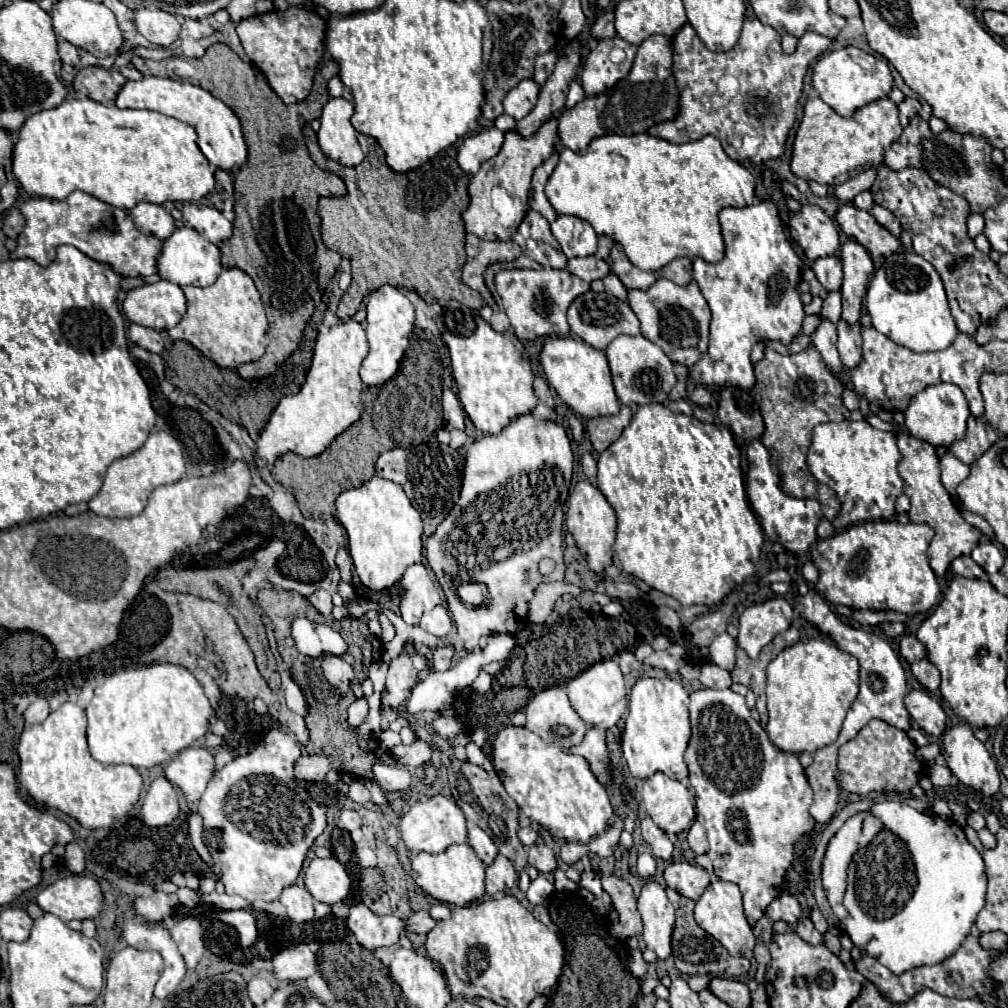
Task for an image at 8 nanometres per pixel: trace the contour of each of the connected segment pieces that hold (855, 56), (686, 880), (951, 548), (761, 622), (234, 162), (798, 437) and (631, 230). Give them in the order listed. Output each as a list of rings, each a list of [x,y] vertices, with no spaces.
[[[842,47],[836,51],[824,53],[812,69],[812,83],[818,95],[842,117],[850,117],[856,109],[888,97],[894,85],[888,61],[882,57],[870,55],[858,47]]]
[[[672,863],[664,869],[666,885],[676,889],[680,895],[688,899],[698,899],[704,889],[710,885],[710,875],[706,869],[692,863]]]
[[[906,433],[896,435],[896,443],[902,453],[898,471],[900,471],[900,477],[904,479],[904,493],[910,497],[908,517],[912,523],[926,523],[936,531],[928,549],[928,557],[930,557],[930,567],[934,569],[934,573],[944,575],[952,559],[956,559],[958,555],[970,555],[974,545],[980,541],[982,533],[974,525],[964,521],[956,505],[952,503],[948,491],[944,489],[940,481],[940,461],[938,461],[936,449]]]
[[[774,597],[774,599],[768,599],[764,603],[758,603],[758,605],[752,605],[748,607],[742,615],[740,615],[740,633],[738,633],[738,647],[742,647],[750,659],[758,657],[760,655],[760,649],[766,647],[778,633],[786,631],[792,623],[792,607],[786,599],[782,597]]]
[[[144,75],[138,81],[126,81],[126,85],[118,91],[116,105],[120,109],[150,109],[164,113],[168,117],[174,117],[178,121],[184,121],[192,125],[198,133],[198,146],[208,159],[209,163],[220,169],[234,169],[242,167],[246,163],[246,141],[240,131],[240,121],[234,115],[230,107],[226,107],[220,99],[216,99],[212,93],[206,89],[178,81],[178,79],[168,79],[168,77],[154,77],[154,75]]]
[[[808,345],[804,351],[790,357],[782,357],[774,349],[766,347],[764,359],[754,365],[754,373],[754,395],[766,425],[760,441],[768,447],[774,465],[778,465],[782,471],[782,489],[792,497],[808,497],[820,501],[824,517],[834,521],[842,509],[842,503],[828,485],[822,485],[818,479],[814,479],[806,465],[806,453],[810,447],[810,433],[816,425],[828,421],[844,421],[850,415],[850,411],[840,401],[840,379],[826,369],[826,363],[814,345]]]
[[[638,133],[638,135],[604,135],[604,137],[596,137],[590,145],[588,145],[588,151],[586,153],[574,153],[572,149],[566,149],[562,147],[560,149],[560,159],[558,159],[558,165],[556,169],[552,171],[548,183],[546,183],[546,197],[548,201],[552,203],[552,207],[556,209],[558,215],[574,215],[578,219],[584,219],[588,221],[594,231],[598,235],[608,235],[612,237],[616,243],[622,245],[626,257],[642,271],[658,271],[660,267],[664,267],[666,263],[670,263],[672,259],[678,259],[678,257],[702,257],[704,261],[710,261],[710,263],[716,263],[720,261],[725,254],[725,243],[720,233],[720,223],[718,223],[718,211],[724,209],[724,207],[744,207],[744,205],[751,205],[755,198],[755,177],[752,177],[752,173],[748,173],[740,163],[732,161],[720,141],[712,135],[706,135],[698,141],[688,141],[688,143],[670,143],[670,141],[664,141],[660,137],[652,137],[648,133]]]

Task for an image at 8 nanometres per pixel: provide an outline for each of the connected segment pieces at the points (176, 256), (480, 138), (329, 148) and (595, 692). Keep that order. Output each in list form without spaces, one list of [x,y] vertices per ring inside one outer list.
[[[178,227],[166,241],[162,255],[158,257],[158,275],[160,279],[166,279],[170,283],[176,283],[180,287],[184,285],[196,285],[196,287],[208,287],[212,285],[218,275],[222,273],[220,265],[220,249],[206,241],[196,229],[192,227]]]
[[[490,127],[490,129],[484,129],[480,133],[466,137],[462,145],[458,147],[460,167],[466,173],[474,175],[484,161],[488,161],[490,157],[494,157],[500,151],[502,143],[504,143],[504,133],[496,127]]]
[[[342,97],[330,99],[324,105],[318,131],[318,143],[324,155],[346,167],[356,167],[364,159],[364,153],[356,139],[358,133],[350,123],[352,113],[354,105],[350,101]]]
[[[608,659],[608,661],[600,661],[596,665],[592,665],[590,669],[582,671],[578,677],[574,677],[572,681],[568,681],[566,685],[568,689],[568,697],[570,703],[574,707],[574,711],[588,723],[588,725],[598,725],[604,729],[614,727],[626,707],[628,707],[628,697],[626,697],[626,687],[624,687],[624,675],[616,663],[616,659]]]

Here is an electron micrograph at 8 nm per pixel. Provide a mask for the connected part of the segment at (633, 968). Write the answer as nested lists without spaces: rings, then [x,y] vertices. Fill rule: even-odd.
[[[636,953],[636,955],[628,961],[628,967],[630,967],[630,973],[632,973],[634,977],[638,977],[638,979],[642,979],[642,977],[646,975],[646,969],[648,969],[648,965],[646,965],[646,961],[642,959],[640,953]]]

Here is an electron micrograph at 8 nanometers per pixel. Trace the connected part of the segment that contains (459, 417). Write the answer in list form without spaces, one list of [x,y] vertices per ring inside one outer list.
[[[444,389],[442,405],[444,405],[446,429],[448,431],[452,431],[452,429],[464,429],[464,411],[462,411],[462,405],[460,405],[460,401],[454,395],[452,389]]]

